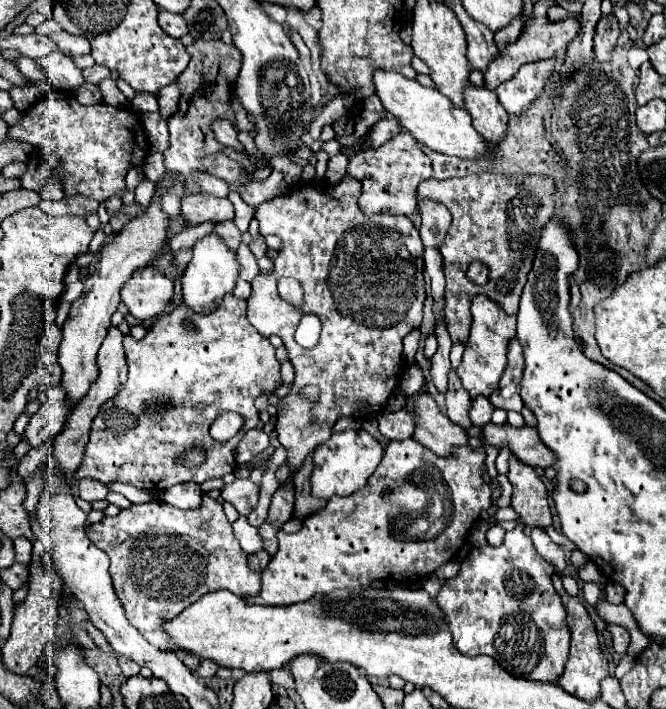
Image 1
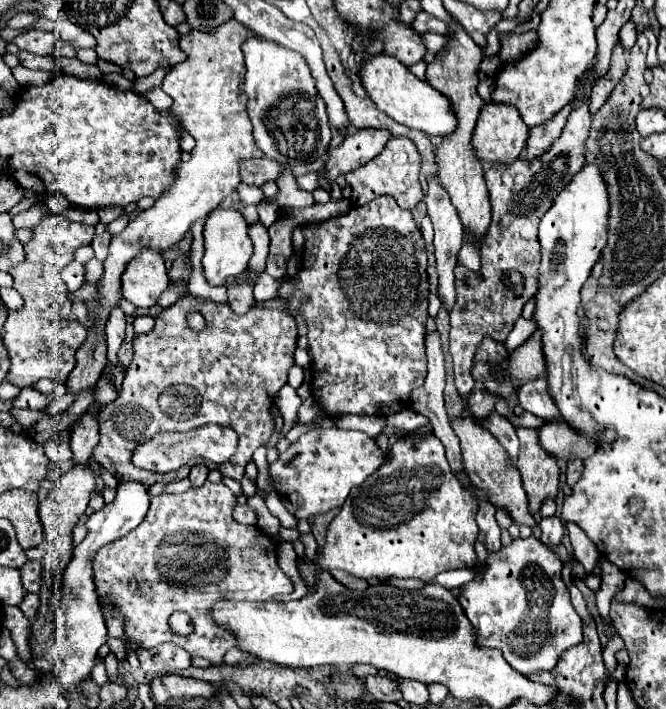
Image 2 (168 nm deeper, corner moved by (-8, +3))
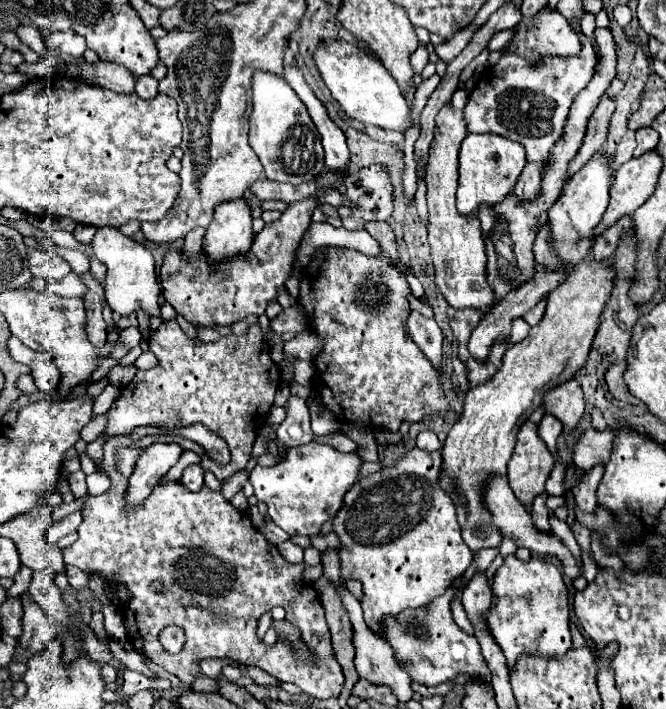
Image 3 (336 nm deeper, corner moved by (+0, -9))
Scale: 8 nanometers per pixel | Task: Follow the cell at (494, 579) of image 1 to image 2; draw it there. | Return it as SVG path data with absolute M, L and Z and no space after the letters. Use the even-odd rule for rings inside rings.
M536 536L516 538L510 546L502 546L498 552L486 558L486 572L482 582L468 582L462 586L460 604L464 614L472 622L478 634L478 646L500 648L506 662L520 674L532 674L536 670L552 670L560 654L582 640L582 620L570 604L570 592L562 580L562 562L558 554L542 544Z

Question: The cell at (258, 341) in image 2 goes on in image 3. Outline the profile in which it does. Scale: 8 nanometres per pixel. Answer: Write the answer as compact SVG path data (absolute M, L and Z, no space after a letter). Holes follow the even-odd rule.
M164 320L148 340L150 350L156 354L160 364L152 370L136 372L134 380L120 392L104 414L108 422L106 432L88 444L86 454L100 468L104 444L112 436L132 434L140 426L156 426L176 432L178 428L198 422L208 430L214 430L230 446L232 460L228 466L216 466L203 449L195 452L203 455L200 466L205 471L212 472L220 482L226 482L252 458L252 444L262 422L260 410L264 408L266 420L266 412L272 408L274 394L280 386L280 368L270 358L270 346L264 340L260 324L250 324L248 332L242 336L230 334L206 344L200 338L190 338L176 320Z

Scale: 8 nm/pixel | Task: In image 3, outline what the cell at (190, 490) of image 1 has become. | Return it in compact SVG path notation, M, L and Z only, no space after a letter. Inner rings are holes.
M198 464L188 466L188 468L182 472L180 484L182 484L186 490L190 490L190 492L198 492L198 490L204 486L204 470L202 470Z

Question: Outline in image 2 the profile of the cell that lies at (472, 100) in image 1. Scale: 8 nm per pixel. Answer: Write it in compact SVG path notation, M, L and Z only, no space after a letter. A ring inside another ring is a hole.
M492 102L484 104L472 138L478 160L486 164L512 164L512 160L516 160L524 150L526 140L528 140L528 126L520 120L520 114L516 112L516 108L506 104L492 104Z

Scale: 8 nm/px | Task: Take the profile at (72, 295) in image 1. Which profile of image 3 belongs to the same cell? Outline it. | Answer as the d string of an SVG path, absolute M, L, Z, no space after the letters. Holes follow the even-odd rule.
M16 336L8 338L8 350L10 350L10 356L16 362L22 362L22 364L30 366L32 378L34 378L36 386L40 388L40 392L54 394L58 390L60 372L58 372L58 368L54 364L52 356L48 356L48 352L28 350L20 340L16 340Z

